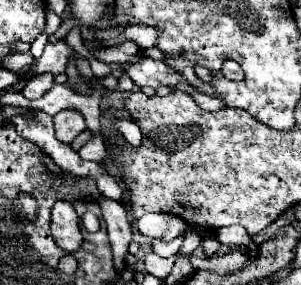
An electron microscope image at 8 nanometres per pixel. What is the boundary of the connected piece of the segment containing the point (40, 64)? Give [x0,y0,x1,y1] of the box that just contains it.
[30,40,70,78]

